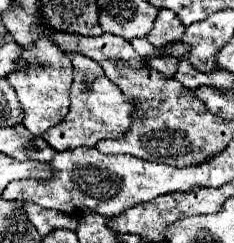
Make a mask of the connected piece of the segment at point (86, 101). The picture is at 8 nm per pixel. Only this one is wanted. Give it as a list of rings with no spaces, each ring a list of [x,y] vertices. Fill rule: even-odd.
[[[72,55],[72,63],[76,67],[74,71],[74,85],[72,85],[72,105],[70,105],[70,113],[66,115],[66,119],[60,125],[54,125],[52,129],[48,129],[42,137],[44,141],[54,149],[54,151],[68,151],[72,147],[96,147],[98,141],[102,139],[120,139],[132,125],[132,115],[136,111],[136,99],[132,97],[124,97],[122,89],[118,89],[118,85],[114,85],[106,75],[104,69],[84,57],[84,55]],[[84,75],[96,75],[98,79],[92,83],[92,87],[84,87],[82,77]]]

